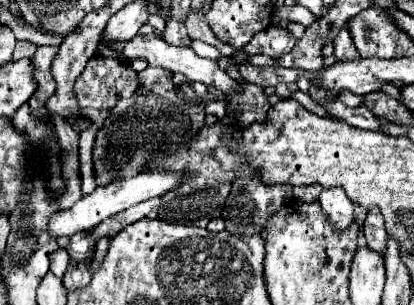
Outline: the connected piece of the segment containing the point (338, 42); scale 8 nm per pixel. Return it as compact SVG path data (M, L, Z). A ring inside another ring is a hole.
M348 25L342 33L336 35L334 43L334 57L336 61L348 61L348 59L360 59L356 47L352 47L352 35L348 35Z

